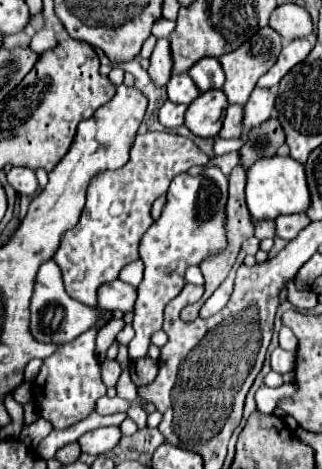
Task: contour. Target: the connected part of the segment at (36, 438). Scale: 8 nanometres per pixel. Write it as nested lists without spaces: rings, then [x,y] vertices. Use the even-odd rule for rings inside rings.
[[[39,419],[39,421],[31,423],[31,425],[25,425],[19,439],[29,447],[29,451],[35,453],[35,451],[37,451],[37,445],[39,445],[51,431],[53,431],[53,429],[49,427],[49,423],[45,423],[43,419]]]

